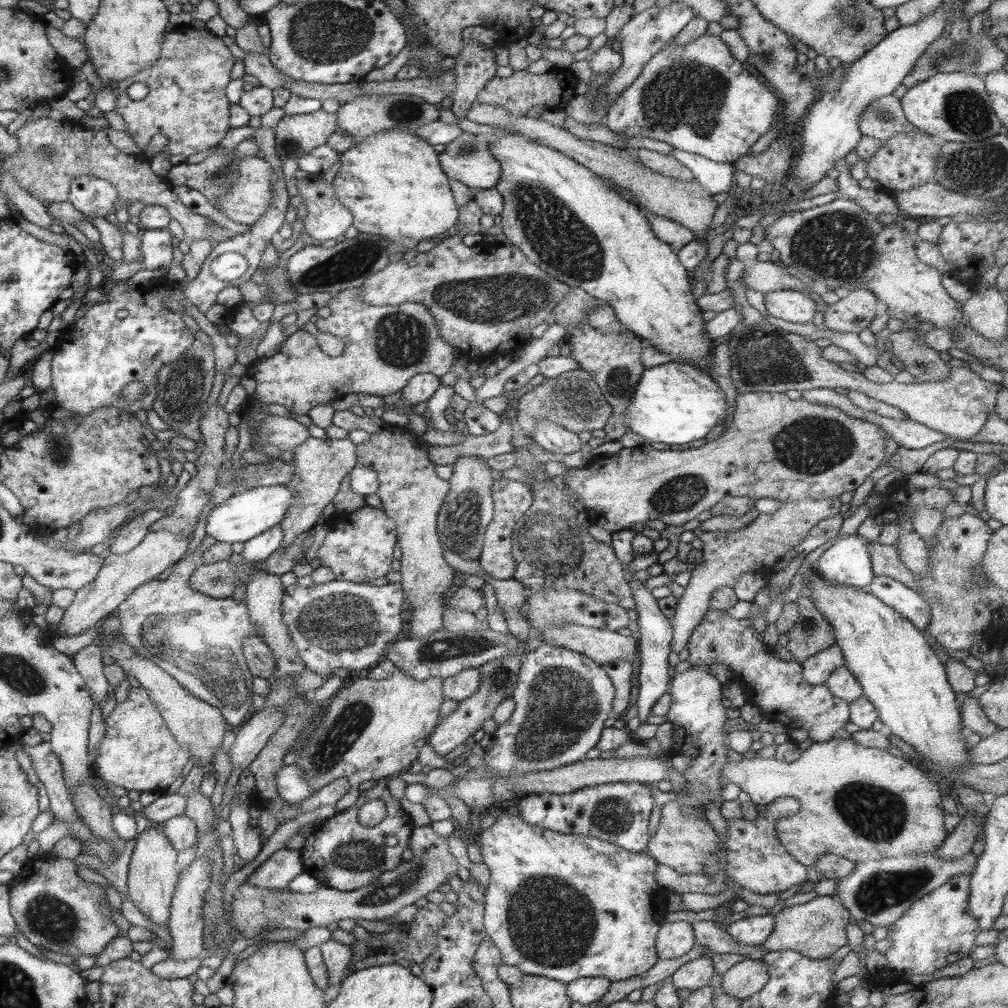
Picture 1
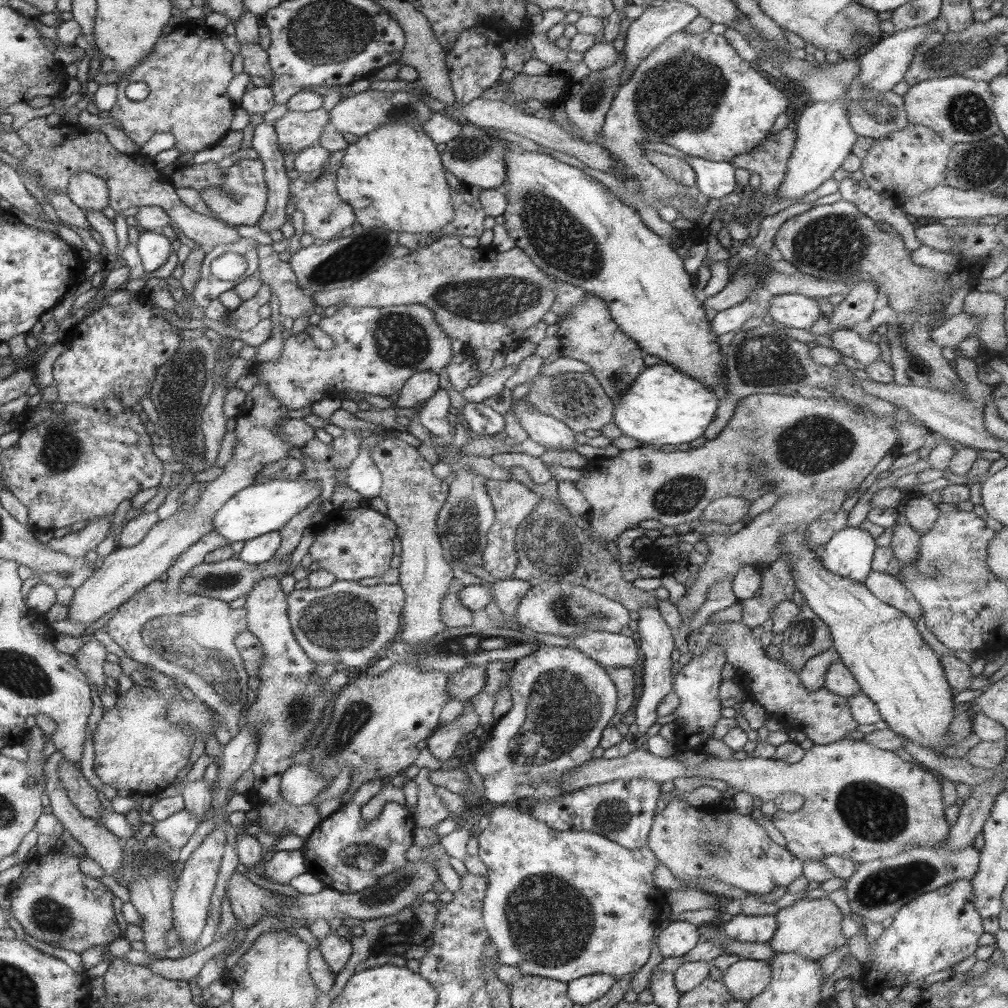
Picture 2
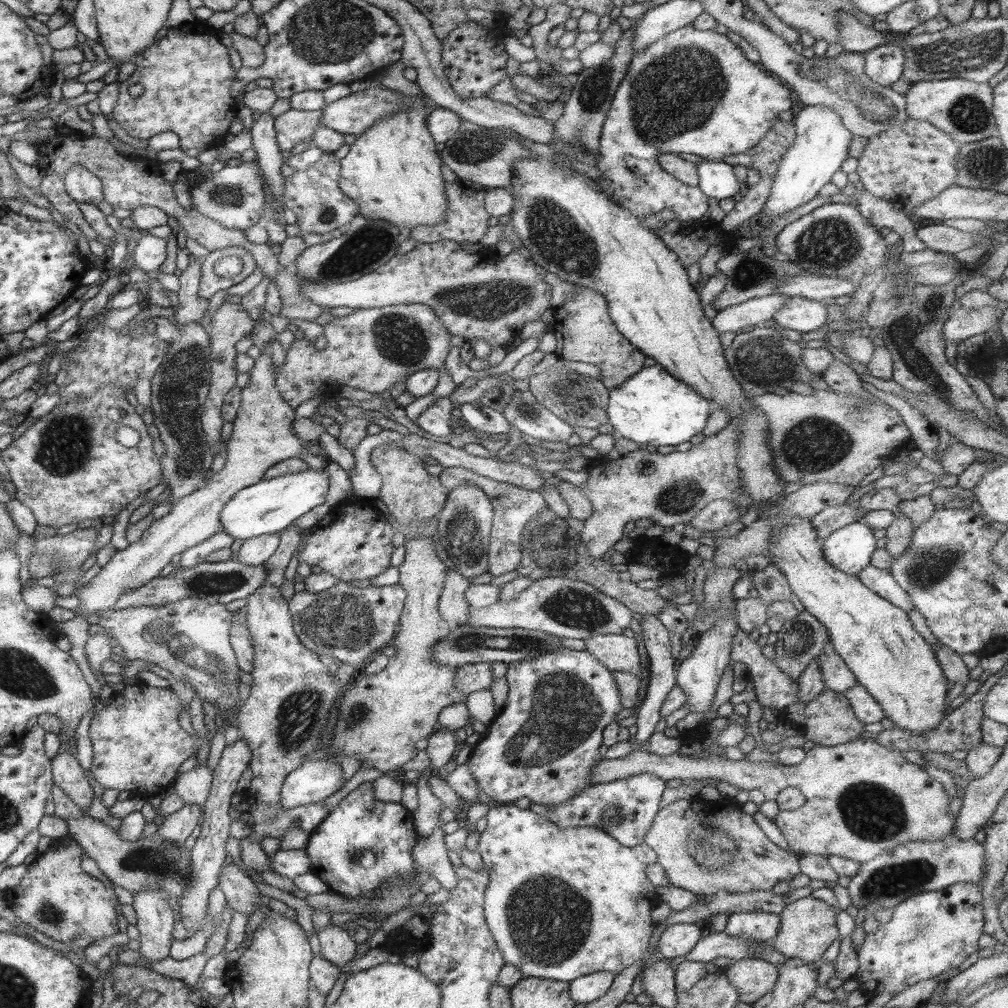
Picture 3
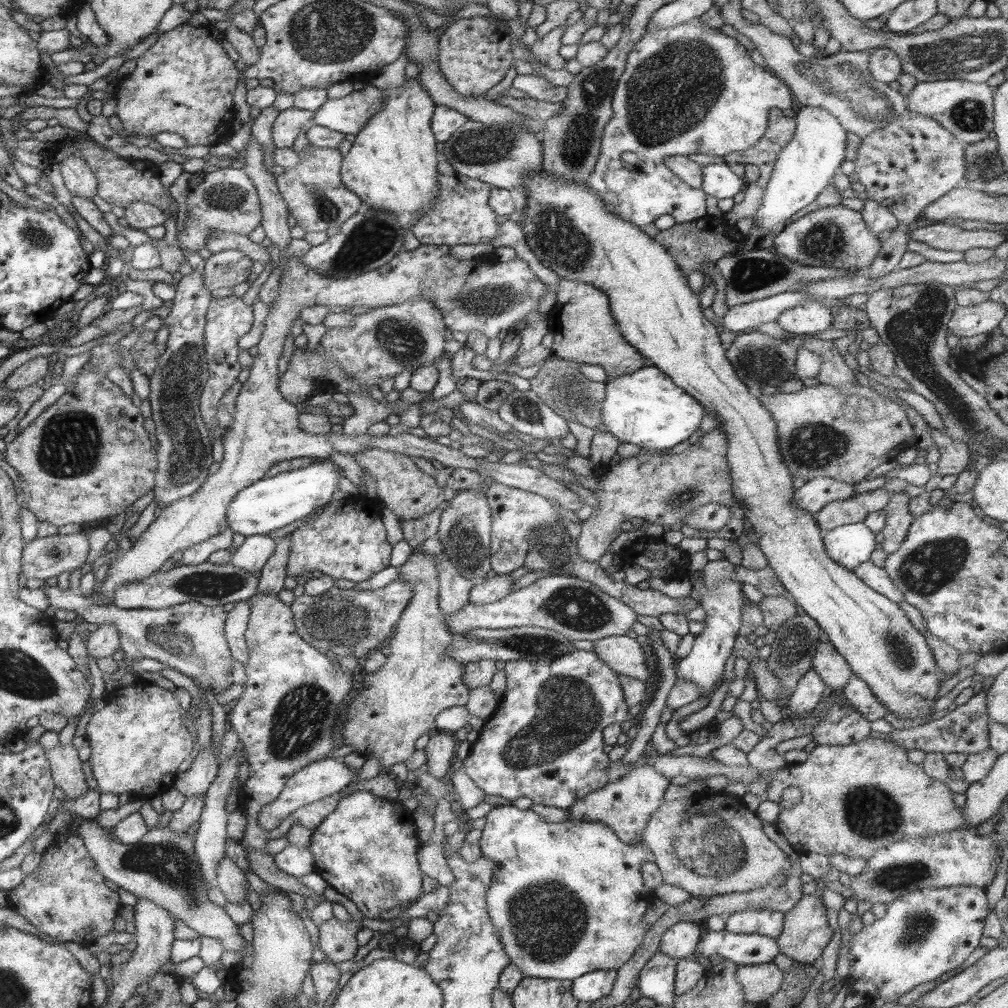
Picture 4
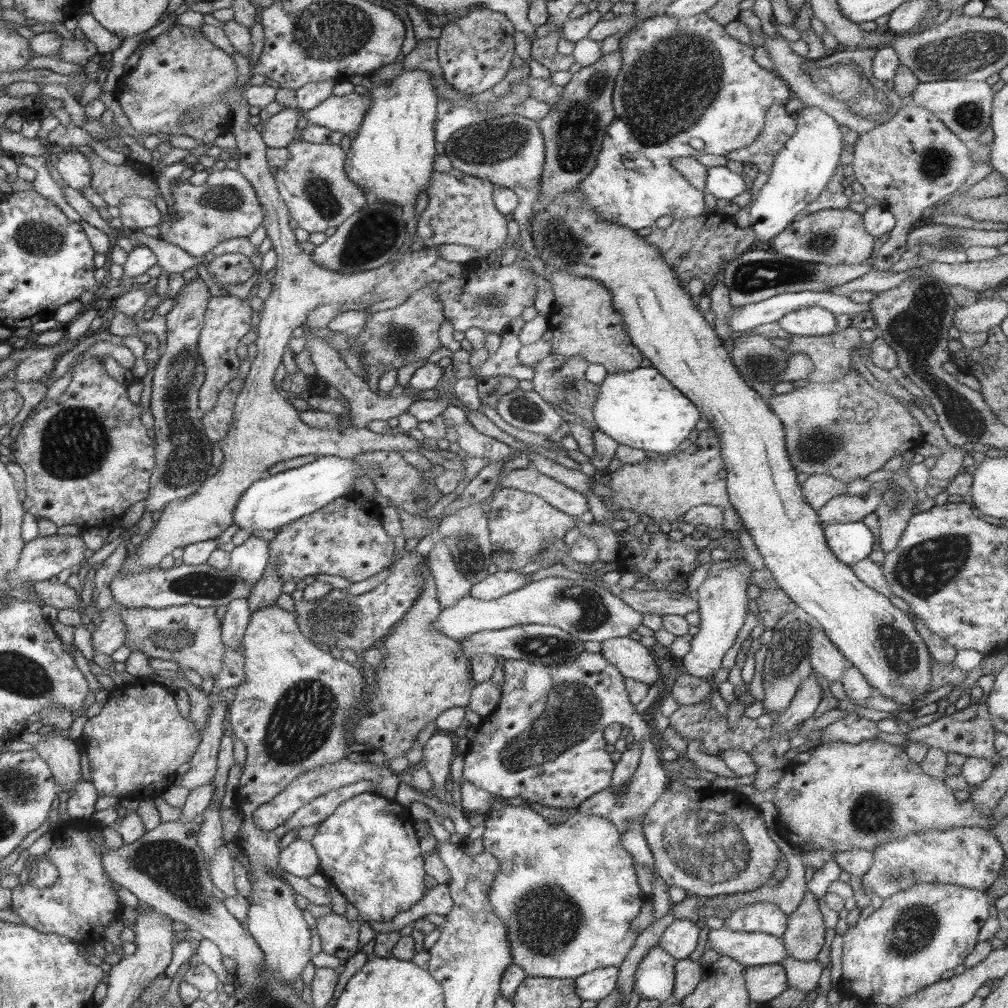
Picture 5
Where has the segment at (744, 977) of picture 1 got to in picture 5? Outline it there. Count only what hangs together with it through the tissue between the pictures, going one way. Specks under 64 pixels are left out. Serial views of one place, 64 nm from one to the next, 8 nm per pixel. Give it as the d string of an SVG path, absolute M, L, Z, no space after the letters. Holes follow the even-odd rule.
M781 964L749 966L745 970L745 990L749 994L749 1002L765 1006L767 1002L781 996L787 988L787 974Z

